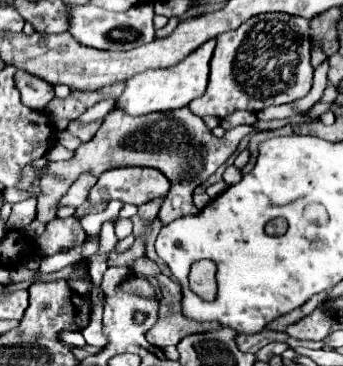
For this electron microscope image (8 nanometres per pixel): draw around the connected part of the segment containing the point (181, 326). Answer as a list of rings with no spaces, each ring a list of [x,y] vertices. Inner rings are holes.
[[[164,274],[158,276],[158,284],[162,288],[162,298],[160,298],[160,308],[158,308],[158,320],[146,334],[150,344],[158,348],[172,346],[172,344],[176,346],[188,334],[198,334],[198,332],[220,328],[218,322],[198,322],[182,314],[180,284],[176,284]]]

